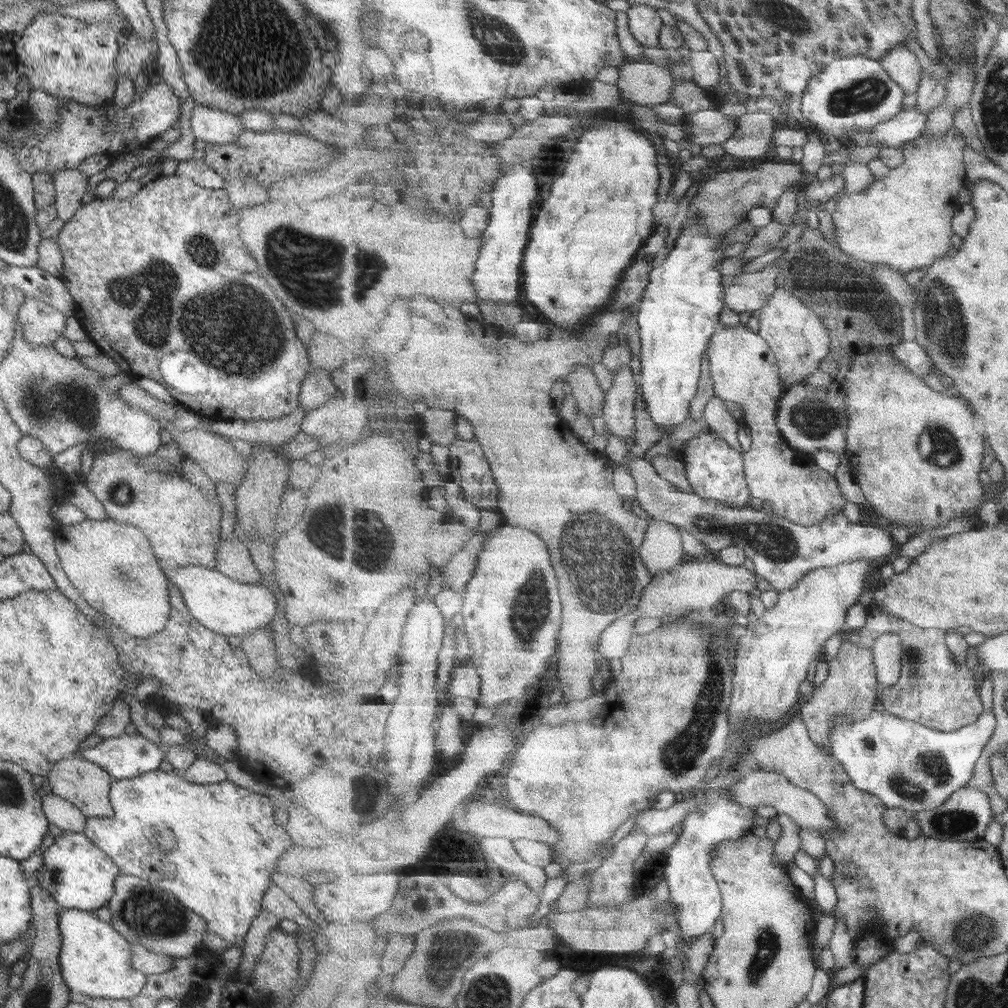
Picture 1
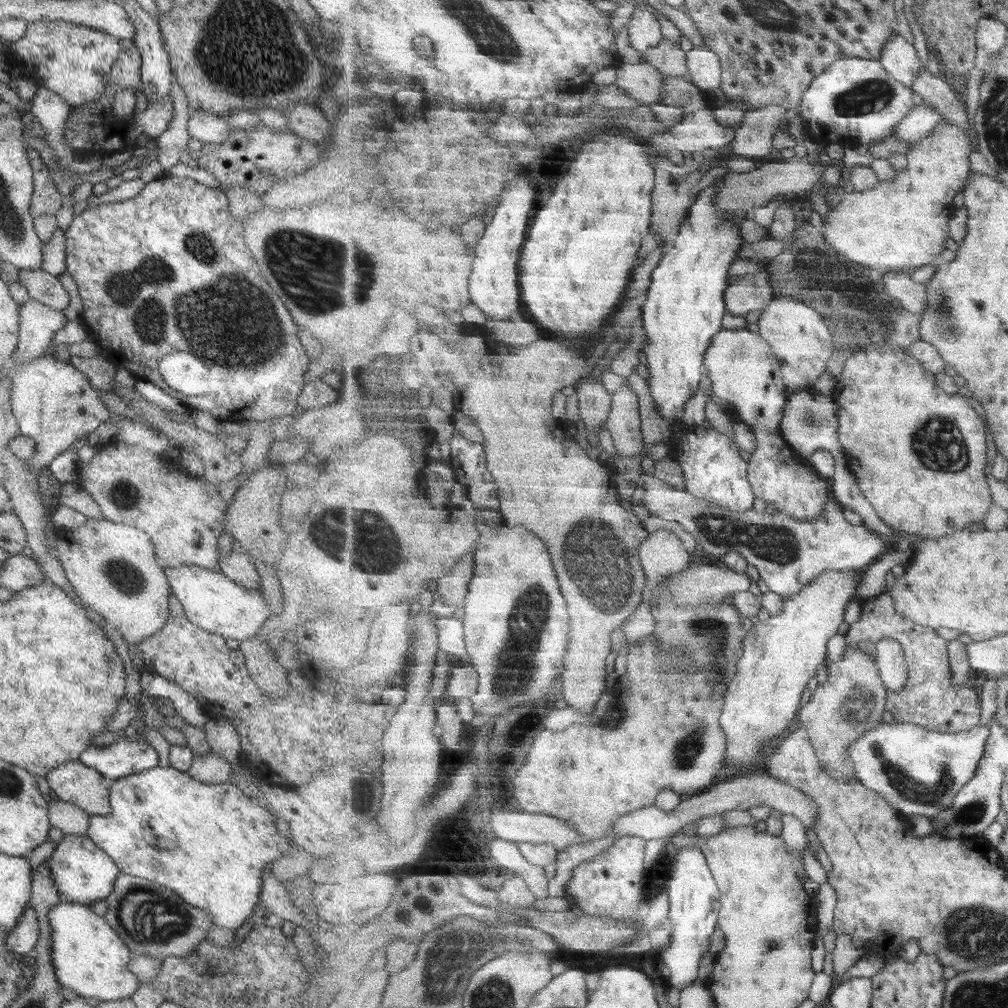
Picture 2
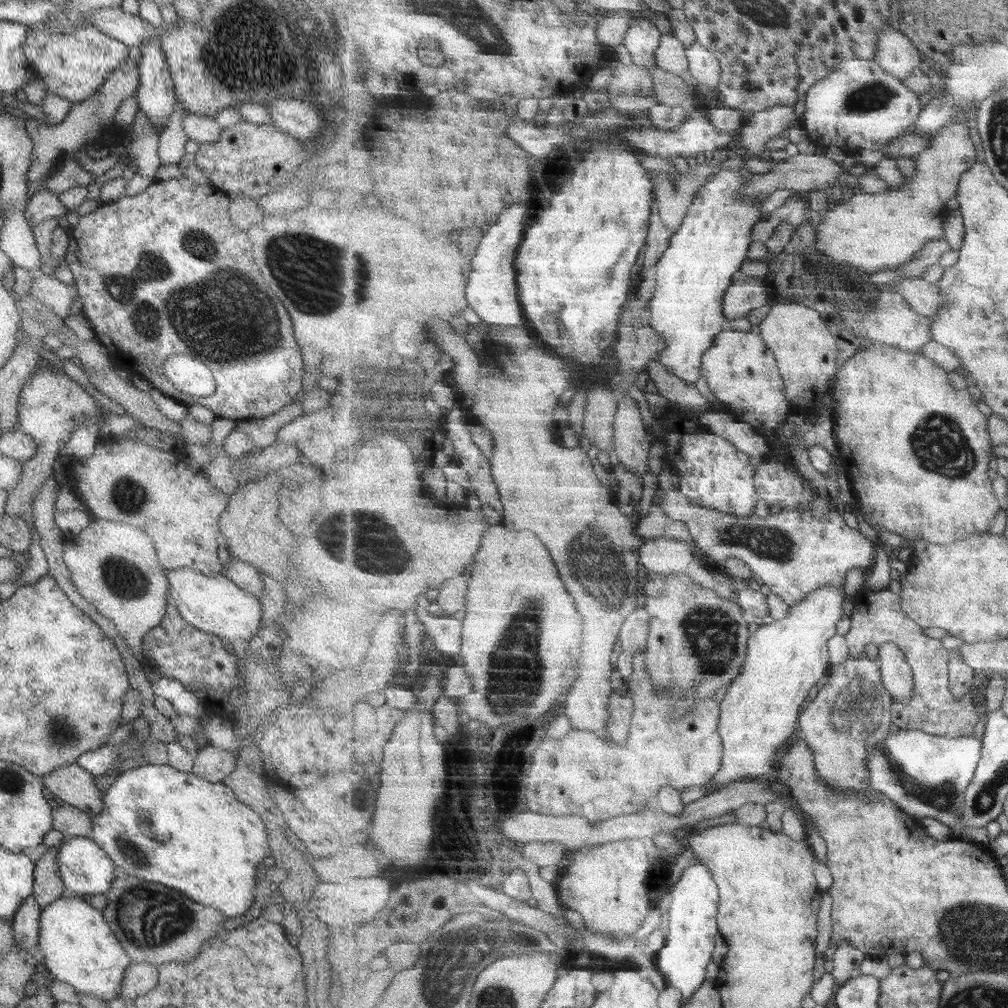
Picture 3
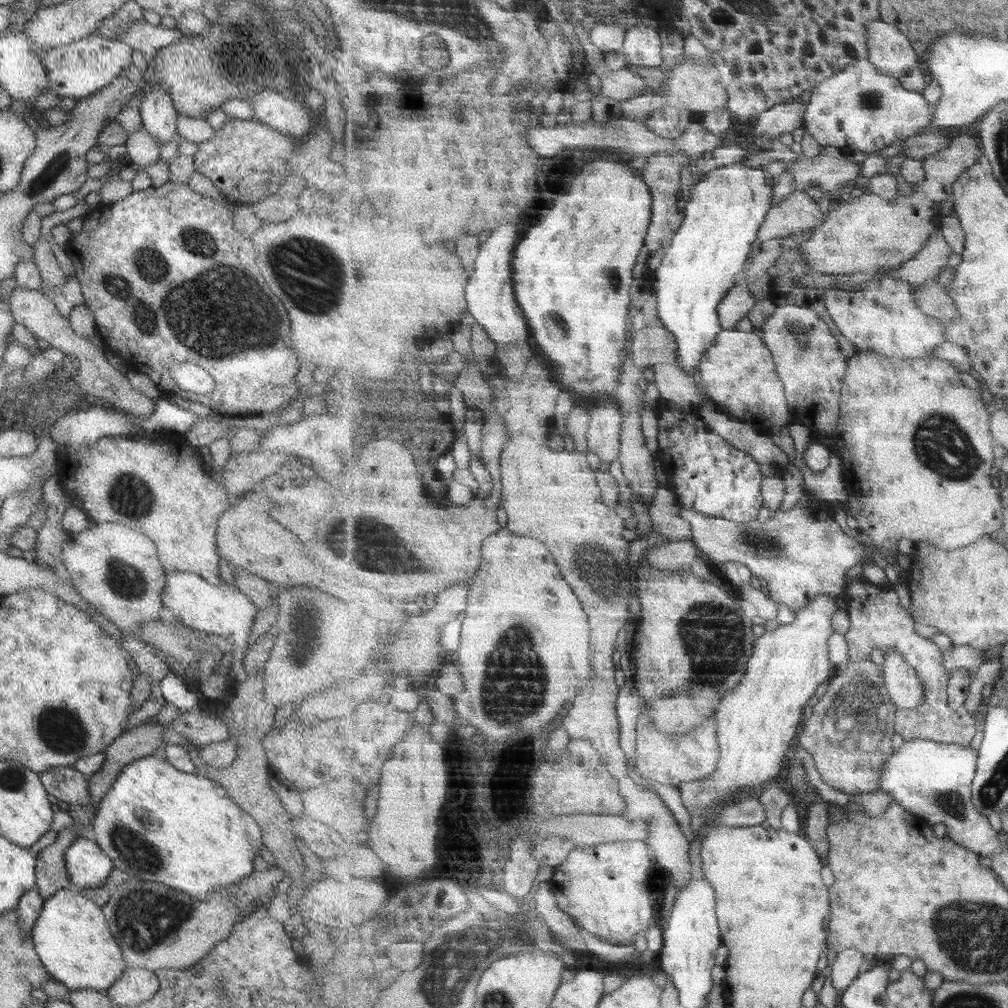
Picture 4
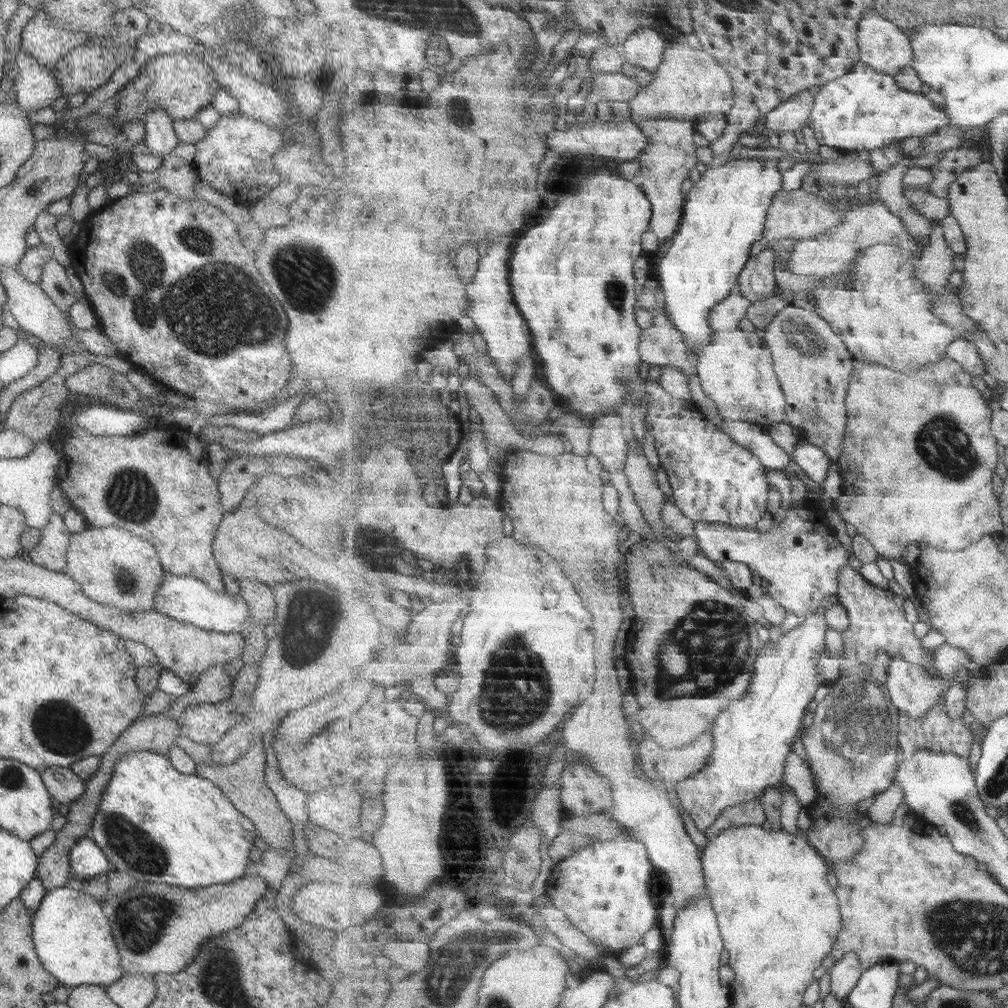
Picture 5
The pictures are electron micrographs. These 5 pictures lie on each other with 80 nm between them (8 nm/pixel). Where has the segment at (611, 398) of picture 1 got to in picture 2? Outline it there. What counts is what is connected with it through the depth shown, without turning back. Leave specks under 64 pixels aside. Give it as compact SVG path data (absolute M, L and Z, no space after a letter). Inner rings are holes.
M626 383L612 395L611 412L606 427L611 432L620 457L633 456L643 452L643 432L639 416L639 398Z

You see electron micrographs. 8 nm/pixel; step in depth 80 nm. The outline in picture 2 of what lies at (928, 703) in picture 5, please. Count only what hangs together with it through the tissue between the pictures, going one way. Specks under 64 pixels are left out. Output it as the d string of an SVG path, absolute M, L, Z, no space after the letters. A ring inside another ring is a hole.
M883 638L876 644L876 661L889 692L901 692L910 677L906 654L894 638Z

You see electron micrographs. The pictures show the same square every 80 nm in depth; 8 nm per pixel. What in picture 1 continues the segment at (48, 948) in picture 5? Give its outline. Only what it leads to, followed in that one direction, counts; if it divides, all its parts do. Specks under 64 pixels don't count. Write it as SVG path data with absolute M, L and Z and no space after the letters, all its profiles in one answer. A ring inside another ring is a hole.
M61 909L56 917L60 936L58 963L67 991L90 998L127 1001L139 994L146 977L132 969L130 944L109 923L86 910Z

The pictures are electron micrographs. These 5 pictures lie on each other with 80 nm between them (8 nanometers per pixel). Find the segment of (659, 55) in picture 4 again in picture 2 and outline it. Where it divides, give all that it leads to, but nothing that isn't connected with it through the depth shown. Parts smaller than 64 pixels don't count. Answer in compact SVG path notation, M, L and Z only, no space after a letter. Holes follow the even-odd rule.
M637 8L633 13L627 29L631 47L642 54L641 59L643 60L645 60L643 54L646 50L659 46L664 40L663 34L661 34L661 26L659 26L658 14L653 9L639 10Z

